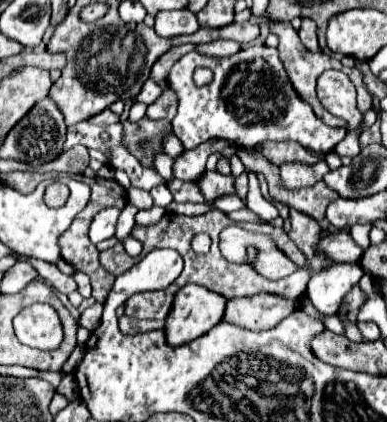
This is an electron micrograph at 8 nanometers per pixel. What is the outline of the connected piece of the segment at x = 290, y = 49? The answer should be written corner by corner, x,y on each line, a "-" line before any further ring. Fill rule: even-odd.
266,18
266,26
268,26
270,32
276,34
278,40
280,40
280,44
278,44
280,58
282,58
282,62
284,62
284,66
286,66
286,72
288,72
288,76
290,76
294,88
298,90
298,94
300,94
306,102
312,104
316,116
322,118
326,124
344,126
344,120
340,120
340,118
328,114
328,112
320,106
320,100
318,100
318,96
316,96
316,80
318,80
318,76
320,76
324,70
330,70
330,68
334,68
334,70
344,70
344,66
342,66
336,58
332,58
332,56
324,54
324,52
310,52
310,50
300,42
298,32
296,32
288,22
268,22
268,18

